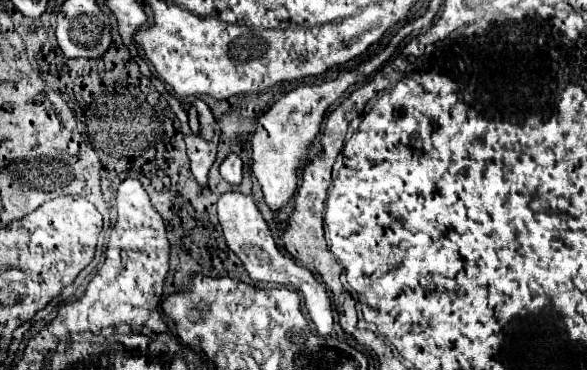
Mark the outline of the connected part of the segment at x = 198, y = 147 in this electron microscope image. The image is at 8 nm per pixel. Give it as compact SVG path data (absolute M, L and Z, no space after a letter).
M174 111L176 117L182 123L182 135L186 143L186 151L190 157L190 171L196 177L196 181L204 187L208 181L208 169L216 159L216 143L218 143L218 129L210 141L204 141L200 135L192 133L188 125L188 113L186 111Z

